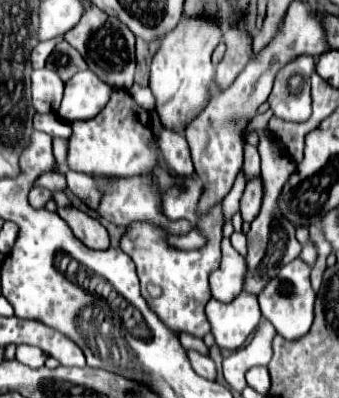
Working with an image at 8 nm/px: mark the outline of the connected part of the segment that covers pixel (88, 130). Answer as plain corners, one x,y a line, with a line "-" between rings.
113,88
107,106
95,118
71,124
73,134
69,138
67,170
115,178
129,178
149,172
159,158
159,150
153,150
149,146
149,138
153,138
149,120
151,114
139,108
127,90

